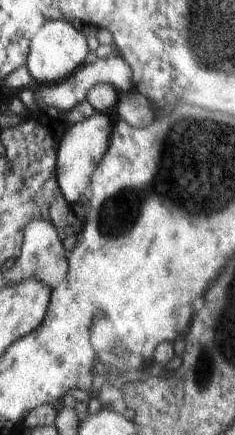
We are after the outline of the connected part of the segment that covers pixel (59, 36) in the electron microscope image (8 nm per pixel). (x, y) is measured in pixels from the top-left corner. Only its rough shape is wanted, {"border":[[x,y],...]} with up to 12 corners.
{"border":[[47,21],[31,38],[27,69],[52,84],[92,59],[80,26]]}

